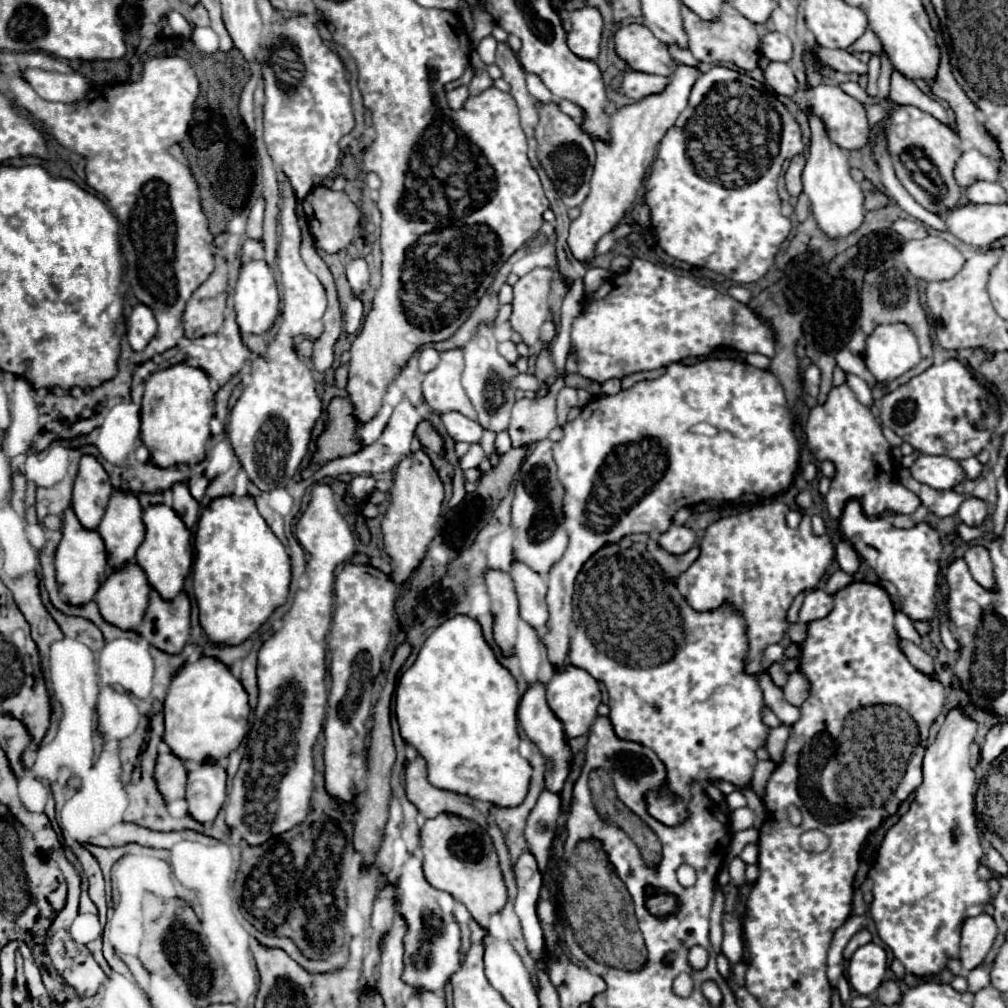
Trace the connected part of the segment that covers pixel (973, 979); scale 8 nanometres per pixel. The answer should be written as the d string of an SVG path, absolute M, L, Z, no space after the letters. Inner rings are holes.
M982 963L968 973L968 991L978 993L982 987L990 985L990 963Z

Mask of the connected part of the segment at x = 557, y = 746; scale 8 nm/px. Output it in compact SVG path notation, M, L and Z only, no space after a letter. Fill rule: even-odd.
M532 683L528 685L526 693L522 695L520 699L520 705L518 705L518 721L524 729L524 733L536 743L536 747L542 751L544 757L552 759L552 773L548 773L546 777L546 789L548 791L554 791L554 793L560 793L562 787L564 787L564 781L570 773L570 761L572 761L572 753L566 745L566 739L564 739L564 729L562 729L562 723L556 719L556 715L550 711L548 703L546 703L546 685L544 683Z

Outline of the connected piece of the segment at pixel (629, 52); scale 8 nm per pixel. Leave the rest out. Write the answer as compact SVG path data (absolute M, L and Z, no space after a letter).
M626 25L620 27L614 33L614 47L616 47L616 55L632 69L632 71L642 71L642 73L652 73L652 75L662 75L668 77L675 68L675 61L669 53L669 47L666 43L662 43L660 39L654 37L654 33L646 27L646 25Z

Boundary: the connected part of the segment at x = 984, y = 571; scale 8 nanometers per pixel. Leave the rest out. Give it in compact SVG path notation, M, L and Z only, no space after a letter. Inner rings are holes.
M976 545L976 547L970 547L966 553L964 553L964 561L972 573L972 577L988 591L994 591L996 589L996 579L994 579L994 567L990 563L990 555L984 547Z

